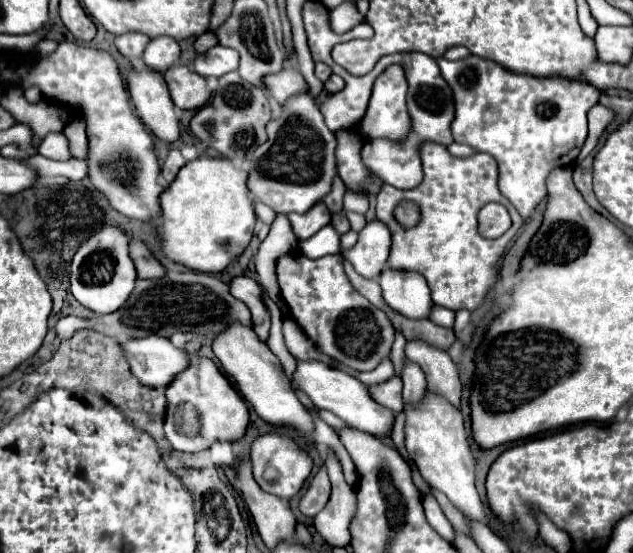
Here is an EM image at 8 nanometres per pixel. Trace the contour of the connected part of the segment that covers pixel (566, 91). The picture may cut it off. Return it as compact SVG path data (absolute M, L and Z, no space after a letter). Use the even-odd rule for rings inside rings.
M467 56L465 60L449 62L437 58L441 76L453 90L455 118L451 124L453 138L459 144L467 144L477 152L487 152L497 160L499 166L499 190L517 208L523 218L529 218L535 206L547 196L545 180L553 168L569 166L587 136L587 110L599 102L601 92L593 86L581 82L567 82L557 78L533 78L523 74L513 74L491 60L481 60L477 56Z

